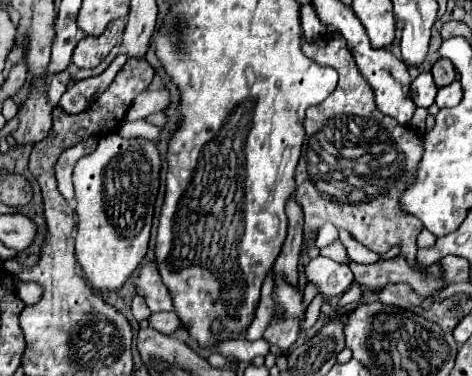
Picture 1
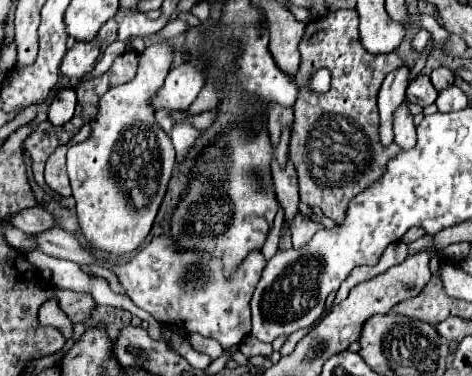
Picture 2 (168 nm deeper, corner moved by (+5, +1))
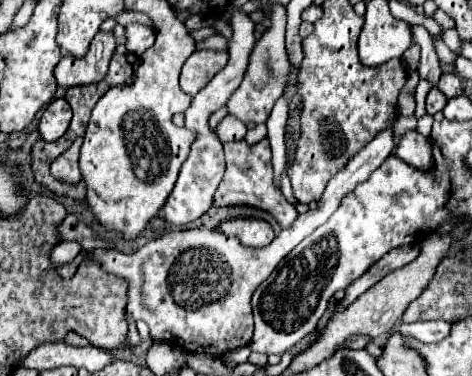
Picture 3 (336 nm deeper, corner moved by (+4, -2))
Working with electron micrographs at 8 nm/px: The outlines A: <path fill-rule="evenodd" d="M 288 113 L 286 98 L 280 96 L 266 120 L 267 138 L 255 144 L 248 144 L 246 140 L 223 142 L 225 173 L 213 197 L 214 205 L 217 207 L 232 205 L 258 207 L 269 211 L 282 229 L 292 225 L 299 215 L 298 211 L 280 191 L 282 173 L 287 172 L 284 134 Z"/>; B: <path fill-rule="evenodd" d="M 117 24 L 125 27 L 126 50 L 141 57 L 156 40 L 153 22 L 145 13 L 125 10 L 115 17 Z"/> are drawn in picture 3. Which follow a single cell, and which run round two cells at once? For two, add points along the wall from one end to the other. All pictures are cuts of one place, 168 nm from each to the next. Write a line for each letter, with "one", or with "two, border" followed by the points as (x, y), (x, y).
A: two, border (267, 138), (272, 159), (272, 182), (279, 190)
B: two, border (124, 26), (127, 23), (137, 21), (146, 26), (148, 25), (152, 29)

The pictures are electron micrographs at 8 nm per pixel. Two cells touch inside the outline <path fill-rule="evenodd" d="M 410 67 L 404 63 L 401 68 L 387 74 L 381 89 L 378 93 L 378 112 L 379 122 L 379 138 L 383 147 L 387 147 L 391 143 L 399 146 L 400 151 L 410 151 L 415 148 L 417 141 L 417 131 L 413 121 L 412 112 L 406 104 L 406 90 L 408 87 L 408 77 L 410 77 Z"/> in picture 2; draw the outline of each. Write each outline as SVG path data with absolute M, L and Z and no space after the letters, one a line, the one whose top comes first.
M404 63L401 68L387 74L378 93L379 138L383 147L394 143L394 114L401 104L406 103L406 90L410 67Z
M406 103L396 109L392 123L394 144L399 146L400 151L410 151L416 146L417 131L413 119L412 112L409 111Z

